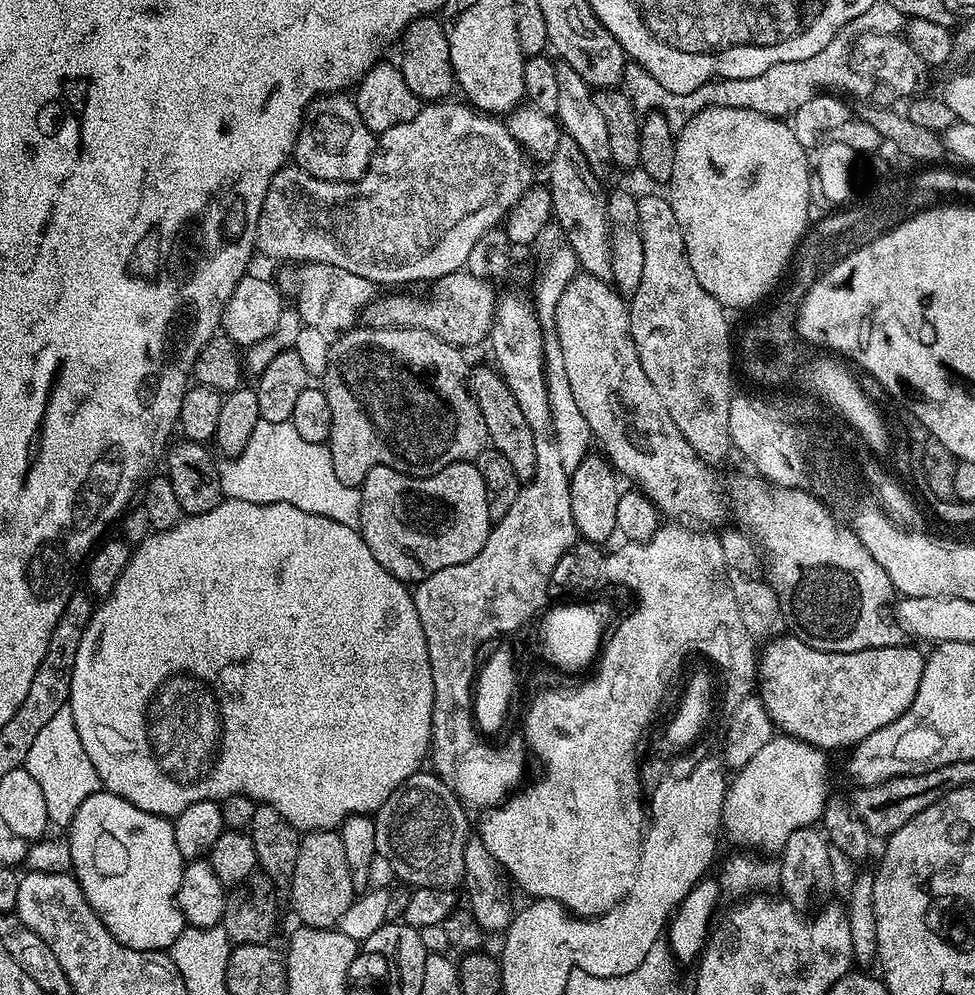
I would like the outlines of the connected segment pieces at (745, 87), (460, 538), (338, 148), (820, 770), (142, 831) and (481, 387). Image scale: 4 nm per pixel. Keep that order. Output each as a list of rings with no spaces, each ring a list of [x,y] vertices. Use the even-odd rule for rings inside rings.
[[[828,44],[814,58],[806,58],[798,62],[778,62],[778,66],[770,66],[770,70],[762,70],[754,78],[719,78],[708,84],[698,86],[690,94],[674,94],[674,90],[666,90],[654,74],[650,74],[641,64],[625,63],[622,90],[627,93],[629,100],[637,113],[660,112],[666,122],[670,122],[672,131],[679,134],[698,114],[707,108],[733,108],[734,110],[754,110],[758,114],[766,114],[777,118],[791,117],[793,112],[802,106],[802,102],[810,102],[810,98],[817,95],[818,90],[831,90],[836,94],[849,92],[852,96],[871,97],[873,80],[858,74],[852,69],[852,64],[844,64],[840,56],[836,56],[840,48],[832,52]]]
[[[472,462],[451,464],[429,476],[407,476],[390,466],[374,466],[360,488],[360,537],[385,570],[405,582],[419,582],[438,574],[438,570],[446,570],[446,566],[470,562],[486,546],[493,523],[486,482],[482,482],[482,474]]]
[[[348,94],[318,96],[308,105],[307,115],[310,119],[301,127],[300,136],[296,139],[295,167],[326,182],[355,184],[362,179],[378,140],[366,122],[362,122],[355,99]]]
[[[773,735],[772,740],[731,777],[728,793],[724,795],[722,821],[727,839],[729,836],[734,843],[745,844],[748,847],[745,849],[760,854],[779,854],[794,830],[813,827],[824,814],[830,797],[828,760],[824,756],[827,756],[825,749],[815,748],[805,740]]]
[[[97,790],[78,806],[66,839],[72,854],[72,872],[80,883],[86,902],[96,911],[100,921],[114,934],[123,948],[139,952],[164,952],[185,930],[184,915],[176,904],[176,895],[182,882],[186,861],[178,854],[178,842],[174,842],[172,820],[138,810],[130,802],[107,790]]]
[[[495,367],[475,368],[468,373],[468,389],[472,391],[474,402],[478,402],[478,410],[482,410],[482,418],[486,418],[486,430],[491,447],[510,462],[514,474],[521,482],[531,480],[536,463],[534,462],[534,434],[522,414],[522,406],[518,406],[518,398],[506,386],[503,376]]]

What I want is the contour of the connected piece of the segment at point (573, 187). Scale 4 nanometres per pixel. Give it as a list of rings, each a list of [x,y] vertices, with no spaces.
[[[561,135],[558,150],[554,158],[546,165],[548,172],[547,187],[552,193],[552,215],[555,223],[559,225],[573,254],[580,272],[588,272],[599,280],[611,281],[610,270],[610,238],[608,237],[608,205],[605,193],[592,188],[594,169],[586,162],[586,154],[578,147],[574,138]]]

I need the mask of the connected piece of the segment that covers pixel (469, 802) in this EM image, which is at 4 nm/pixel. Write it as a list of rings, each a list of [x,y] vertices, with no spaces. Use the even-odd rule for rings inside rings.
[[[523,735],[508,736],[501,744],[482,742],[472,748],[472,752],[460,760],[460,768],[456,768],[456,796],[469,809],[487,810],[507,800],[525,783],[528,760],[530,761],[530,749]]]

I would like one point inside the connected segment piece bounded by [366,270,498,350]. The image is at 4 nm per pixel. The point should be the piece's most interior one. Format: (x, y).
(462, 307)

